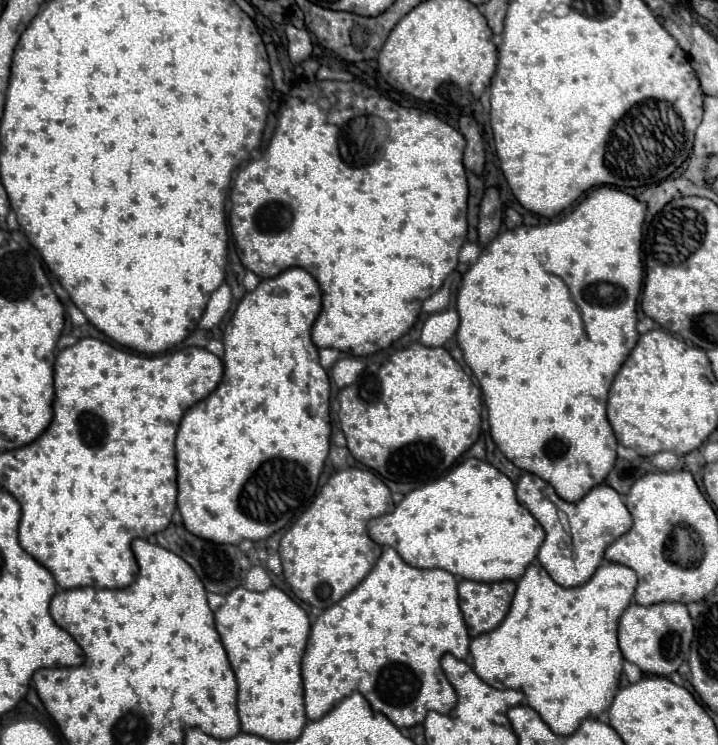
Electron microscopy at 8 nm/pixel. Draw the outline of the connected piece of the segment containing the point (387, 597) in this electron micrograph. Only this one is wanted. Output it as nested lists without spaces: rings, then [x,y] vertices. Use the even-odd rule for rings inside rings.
[[[386,547],[384,553],[380,555],[380,559],[376,561],[374,569],[368,573],[368,577],[354,589],[350,591],[344,599],[340,599],[336,605],[328,607],[318,619],[316,623],[312,625],[310,629],[310,637],[308,637],[308,651],[304,653],[302,657],[302,681],[304,681],[304,705],[306,717],[309,721],[320,719],[324,713],[328,713],[342,697],[346,697],[348,693],[352,693],[354,689],[360,691],[366,701],[372,705],[374,711],[386,715],[398,729],[402,727],[412,727],[412,725],[418,725],[424,721],[426,713],[428,711],[438,711],[438,713],[448,713],[454,705],[456,705],[456,691],[454,687],[448,683],[442,667],[440,667],[440,657],[444,653],[452,653],[454,657],[458,659],[464,659],[468,655],[468,643],[470,643],[470,637],[468,637],[468,631],[466,631],[466,625],[464,625],[464,619],[462,619],[462,613],[460,613],[460,607],[458,607],[458,591],[456,591],[458,583],[454,579],[452,573],[446,573],[444,569],[416,569],[412,565],[406,565],[402,561],[402,557],[392,549],[392,547]]]

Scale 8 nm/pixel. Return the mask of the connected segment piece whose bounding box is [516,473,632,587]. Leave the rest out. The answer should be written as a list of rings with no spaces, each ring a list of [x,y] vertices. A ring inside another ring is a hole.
[[[524,473],[516,483],[516,495],[520,505],[524,505],[544,527],[546,539],[538,551],[538,561],[562,587],[584,585],[602,563],[606,547],[632,527],[630,511],[620,495],[608,485],[598,485],[580,501],[566,503],[556,497],[546,481],[532,473]]]

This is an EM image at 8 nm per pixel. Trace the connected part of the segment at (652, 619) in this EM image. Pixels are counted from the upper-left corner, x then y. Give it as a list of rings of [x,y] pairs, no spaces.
[[[632,603],[622,613],[618,623],[618,645],[624,659],[638,665],[648,675],[668,677],[670,673],[678,671],[690,649],[692,635],[692,619],[688,615],[686,605],[682,603],[656,603],[648,607]]]

